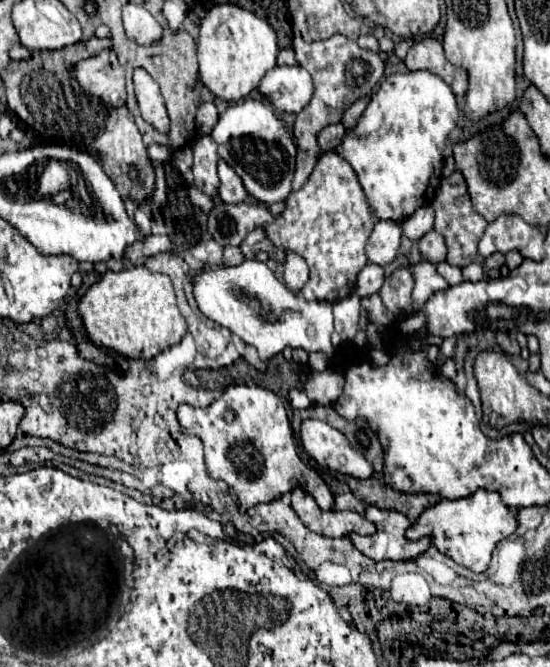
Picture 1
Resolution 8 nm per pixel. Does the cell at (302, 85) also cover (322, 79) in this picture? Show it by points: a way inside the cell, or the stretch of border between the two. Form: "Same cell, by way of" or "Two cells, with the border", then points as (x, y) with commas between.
Two cells, with the border (296, 64), (307, 69), (314, 85), (311, 101), (297, 114)

